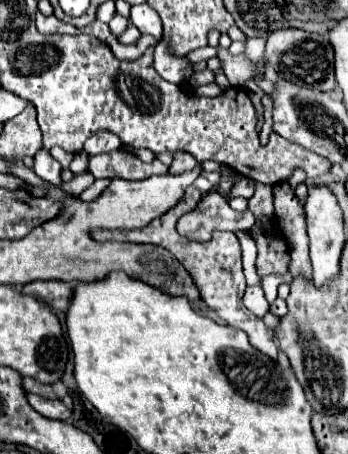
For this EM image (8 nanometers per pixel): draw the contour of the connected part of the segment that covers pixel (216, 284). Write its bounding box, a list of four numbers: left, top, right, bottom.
[92,186,278,360]

